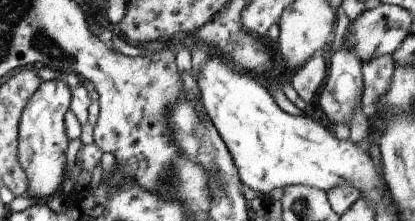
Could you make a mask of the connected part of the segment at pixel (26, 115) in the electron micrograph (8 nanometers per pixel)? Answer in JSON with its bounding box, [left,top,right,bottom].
[17,80,70,202]

